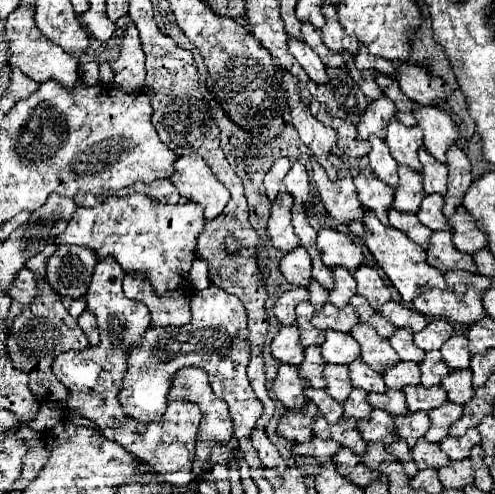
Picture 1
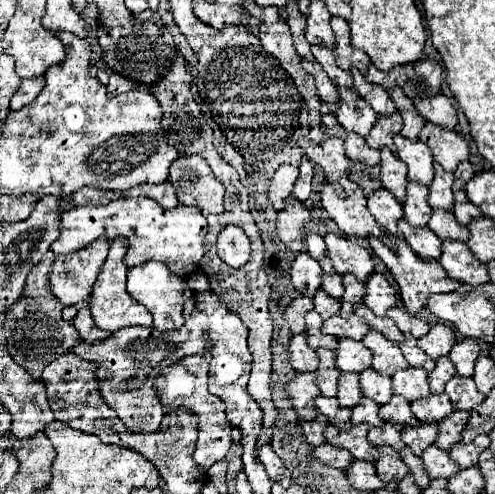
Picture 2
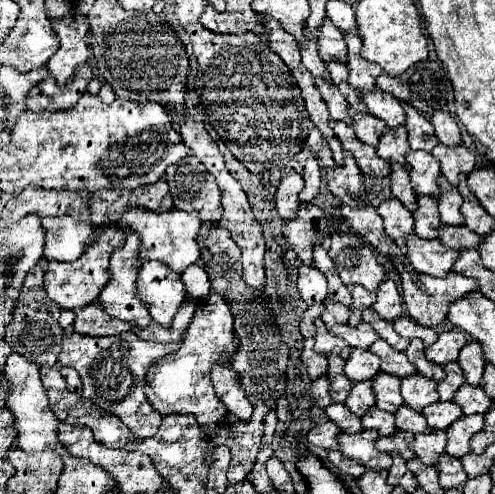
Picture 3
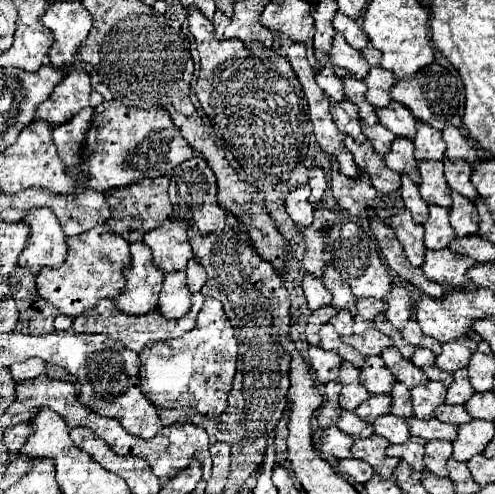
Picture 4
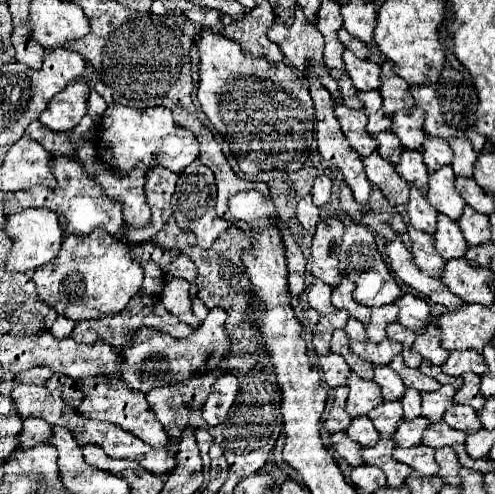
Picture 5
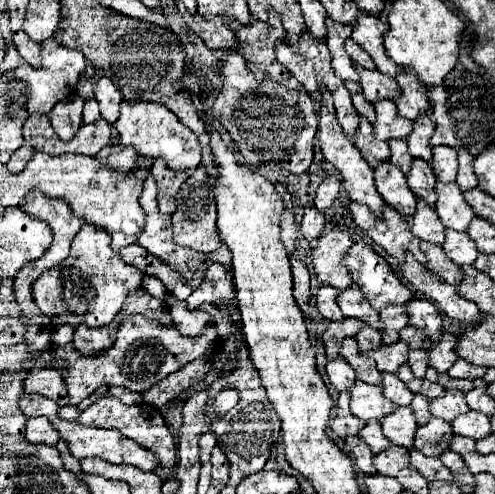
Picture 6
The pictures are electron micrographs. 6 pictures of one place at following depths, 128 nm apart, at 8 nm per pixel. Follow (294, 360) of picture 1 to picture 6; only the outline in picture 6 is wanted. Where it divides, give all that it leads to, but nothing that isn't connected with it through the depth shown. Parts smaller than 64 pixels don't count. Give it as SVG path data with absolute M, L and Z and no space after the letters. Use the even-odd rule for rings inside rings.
M336 358L336 360L330 360L326 364L326 374L328 374L328 380L330 384L342 392L342 390L350 390L356 382L356 374L354 374L354 368L344 360L344 358Z

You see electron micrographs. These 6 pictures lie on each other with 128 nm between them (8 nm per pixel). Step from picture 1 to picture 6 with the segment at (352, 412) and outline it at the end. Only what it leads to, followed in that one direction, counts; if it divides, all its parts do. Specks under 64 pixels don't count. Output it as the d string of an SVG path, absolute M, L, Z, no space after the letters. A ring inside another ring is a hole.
M432 416L428 424L418 426L414 436L414 448L426 456L440 456L446 450L450 434L452 434L450 424Z

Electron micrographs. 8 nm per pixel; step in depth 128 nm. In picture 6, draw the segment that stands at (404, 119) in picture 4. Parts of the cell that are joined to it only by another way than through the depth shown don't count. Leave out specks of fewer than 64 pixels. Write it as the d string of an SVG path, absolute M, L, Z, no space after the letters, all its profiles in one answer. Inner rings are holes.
M424 114L418 116L412 122L412 132L406 136L406 144L408 144L408 152L414 158L422 158L426 162L432 160L432 148L430 148L430 136L434 132L434 122Z

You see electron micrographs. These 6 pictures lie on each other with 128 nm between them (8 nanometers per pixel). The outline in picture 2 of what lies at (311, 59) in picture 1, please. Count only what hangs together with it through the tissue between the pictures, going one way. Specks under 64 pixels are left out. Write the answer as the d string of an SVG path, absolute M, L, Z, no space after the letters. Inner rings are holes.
M302 60L302 68L314 78L320 98L322 98L324 102L328 102L328 104L336 104L336 102L338 102L336 86L332 84L332 80L330 80L328 74L324 72L324 68L320 68L318 62L308 62L308 60Z

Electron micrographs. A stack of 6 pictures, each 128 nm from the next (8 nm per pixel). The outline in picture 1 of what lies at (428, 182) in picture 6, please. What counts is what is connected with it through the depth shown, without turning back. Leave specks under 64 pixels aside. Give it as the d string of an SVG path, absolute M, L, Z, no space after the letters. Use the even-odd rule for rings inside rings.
M388 98L370 100L368 112L364 112L364 116L360 116L360 124L356 124L358 136L362 140L366 140L372 134L384 138L386 136L384 128L394 116L396 116L396 106L392 104L392 100L388 100Z

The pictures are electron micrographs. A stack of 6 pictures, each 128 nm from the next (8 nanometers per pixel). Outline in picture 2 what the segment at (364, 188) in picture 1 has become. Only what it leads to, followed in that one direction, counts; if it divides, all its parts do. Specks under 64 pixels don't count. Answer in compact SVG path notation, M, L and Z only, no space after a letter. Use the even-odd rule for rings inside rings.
M386 188L374 190L368 196L368 210L370 214L376 218L376 222L388 230L390 234L398 234L396 222L402 218L402 206L398 204L398 200L392 196L392 192L388 192Z

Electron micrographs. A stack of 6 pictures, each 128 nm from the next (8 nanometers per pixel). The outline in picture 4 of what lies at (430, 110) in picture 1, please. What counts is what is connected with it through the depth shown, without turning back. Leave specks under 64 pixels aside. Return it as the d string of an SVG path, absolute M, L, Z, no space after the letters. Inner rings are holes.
M444 158L442 162L444 162L444 176L448 180L448 186L452 190L460 192L462 196L472 200L478 192L476 192L476 188L470 182L470 172L472 172L470 162L466 162L466 160L454 160L452 162L448 158Z

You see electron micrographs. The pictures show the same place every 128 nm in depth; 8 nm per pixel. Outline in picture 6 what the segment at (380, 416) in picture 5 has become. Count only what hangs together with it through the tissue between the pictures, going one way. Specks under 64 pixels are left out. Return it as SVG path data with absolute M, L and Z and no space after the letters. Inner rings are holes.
M396 406L396 412L392 412L392 416L384 416L384 420L380 420L382 432L384 436L392 442L392 444L400 444L408 450L412 450L412 436L418 428L410 406Z

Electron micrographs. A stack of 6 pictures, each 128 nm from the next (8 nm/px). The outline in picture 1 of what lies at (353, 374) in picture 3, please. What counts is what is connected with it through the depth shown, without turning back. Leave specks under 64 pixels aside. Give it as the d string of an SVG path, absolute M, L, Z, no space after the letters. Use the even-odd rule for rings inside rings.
M328 330L328 332L324 332L324 336L326 336L326 340L320 346L320 350L322 350L322 356L326 362L350 364L352 360L360 358L360 348L350 334Z

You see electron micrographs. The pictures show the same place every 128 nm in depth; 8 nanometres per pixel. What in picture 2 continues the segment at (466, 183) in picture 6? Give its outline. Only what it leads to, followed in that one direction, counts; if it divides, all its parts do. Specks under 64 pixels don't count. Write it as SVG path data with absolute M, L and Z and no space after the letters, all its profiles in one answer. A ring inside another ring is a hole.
M438 92L432 98L422 98L422 100L414 102L414 106L426 120L430 120L434 124L442 124L442 128L454 128L458 124L456 108L454 108L452 100L448 96L444 96L442 92Z

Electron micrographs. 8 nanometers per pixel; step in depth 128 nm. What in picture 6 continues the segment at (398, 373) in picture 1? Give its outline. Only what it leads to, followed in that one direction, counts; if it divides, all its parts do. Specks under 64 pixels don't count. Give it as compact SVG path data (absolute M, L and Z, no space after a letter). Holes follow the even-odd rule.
M450 388L446 390L444 396L440 396L438 400L430 400L430 412L432 416L438 416L442 420L454 420L458 414L464 414L468 412L468 404L464 400L464 392L456 390L456 388Z

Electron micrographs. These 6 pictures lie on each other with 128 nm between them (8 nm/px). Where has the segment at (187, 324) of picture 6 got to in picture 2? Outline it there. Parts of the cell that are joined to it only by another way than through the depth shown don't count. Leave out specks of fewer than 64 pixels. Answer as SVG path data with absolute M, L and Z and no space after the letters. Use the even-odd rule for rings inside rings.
M144 262L136 268L128 270L128 294L140 302L142 306L146 306L154 318L154 328L160 332L168 332L168 330L178 330L184 326L184 314L182 314L182 306L188 298L188 284L184 278L172 274L162 262Z

